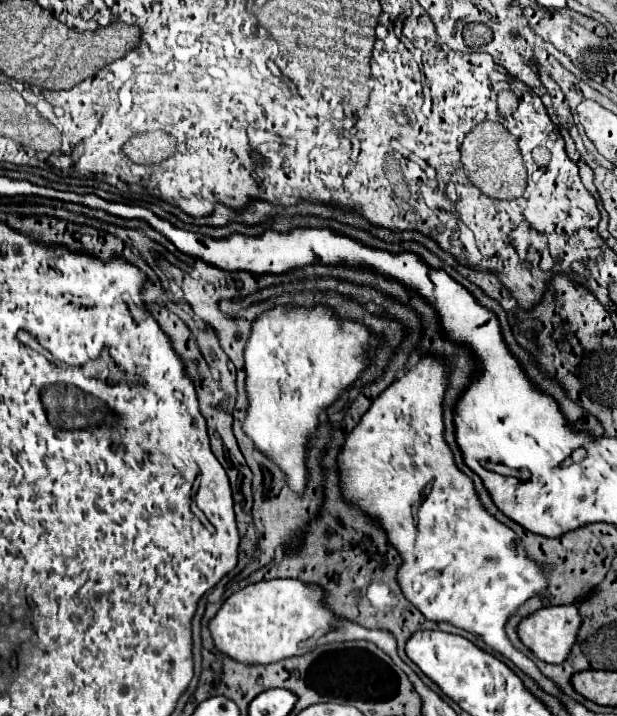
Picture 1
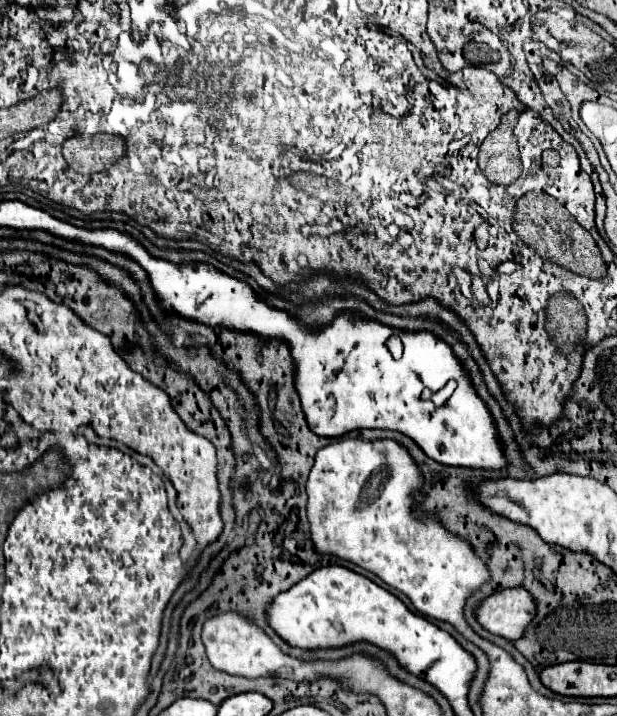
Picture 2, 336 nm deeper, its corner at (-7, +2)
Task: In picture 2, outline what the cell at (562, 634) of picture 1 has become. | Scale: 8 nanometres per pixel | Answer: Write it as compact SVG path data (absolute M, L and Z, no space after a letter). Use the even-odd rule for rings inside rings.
M525 588L497 592L485 598L477 610L477 620L485 630L511 642L525 634L535 616L537 604Z

